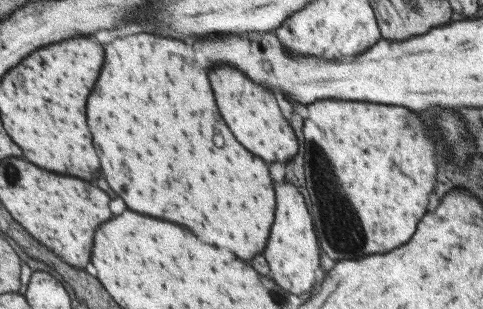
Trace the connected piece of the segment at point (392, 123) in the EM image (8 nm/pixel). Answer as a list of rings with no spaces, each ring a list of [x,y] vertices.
[[[323,99],[306,105],[308,116],[303,119],[302,133],[304,136],[304,177],[306,177],[306,189],[308,189],[309,206],[312,207],[311,216],[314,220],[314,228],[318,234],[320,249],[335,261],[340,259],[362,259],[364,255],[372,253],[388,253],[390,249],[406,243],[414,229],[418,219],[426,211],[428,195],[434,187],[434,177],[436,177],[436,145],[434,145],[434,135],[430,129],[424,125],[416,113],[412,113],[405,107],[389,106],[380,103],[361,102],[356,100]]]

